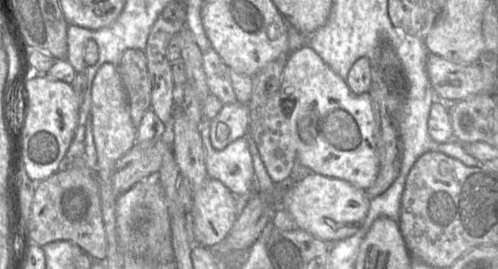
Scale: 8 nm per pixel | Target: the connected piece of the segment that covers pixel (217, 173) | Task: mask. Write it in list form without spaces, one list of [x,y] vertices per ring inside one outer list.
[[[203,117],[199,132],[205,151],[208,177],[223,183],[234,195],[251,195],[255,172],[249,144],[241,137],[223,150],[216,150],[210,140],[210,119]]]

